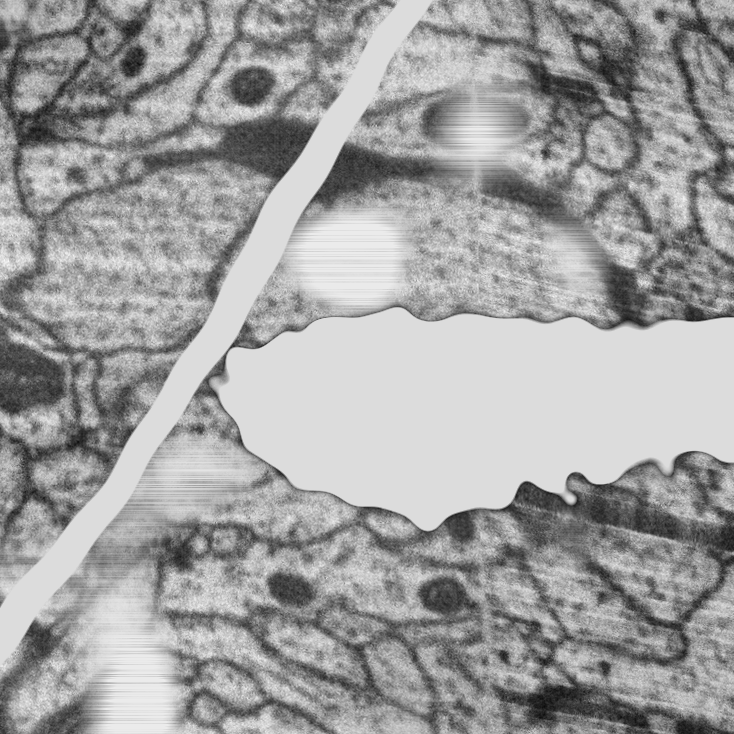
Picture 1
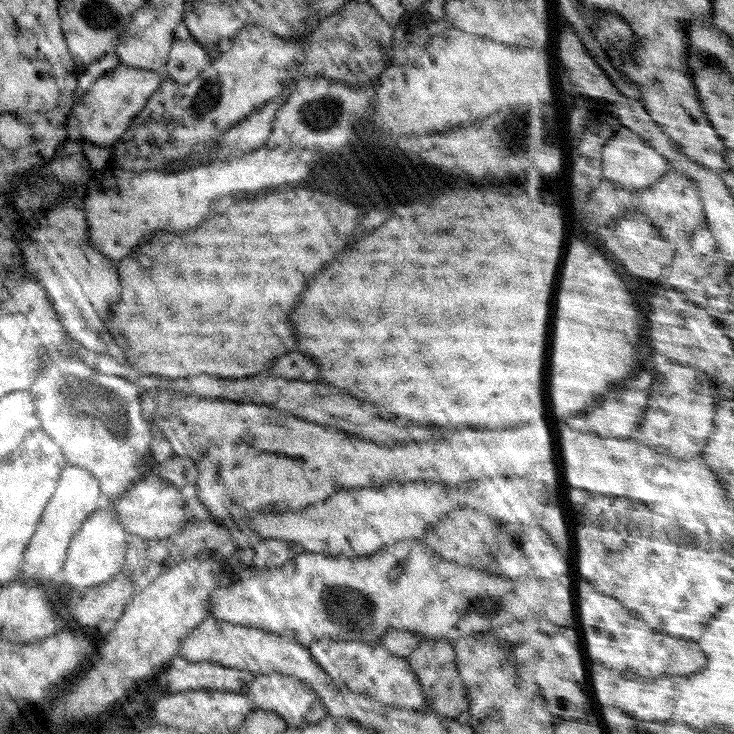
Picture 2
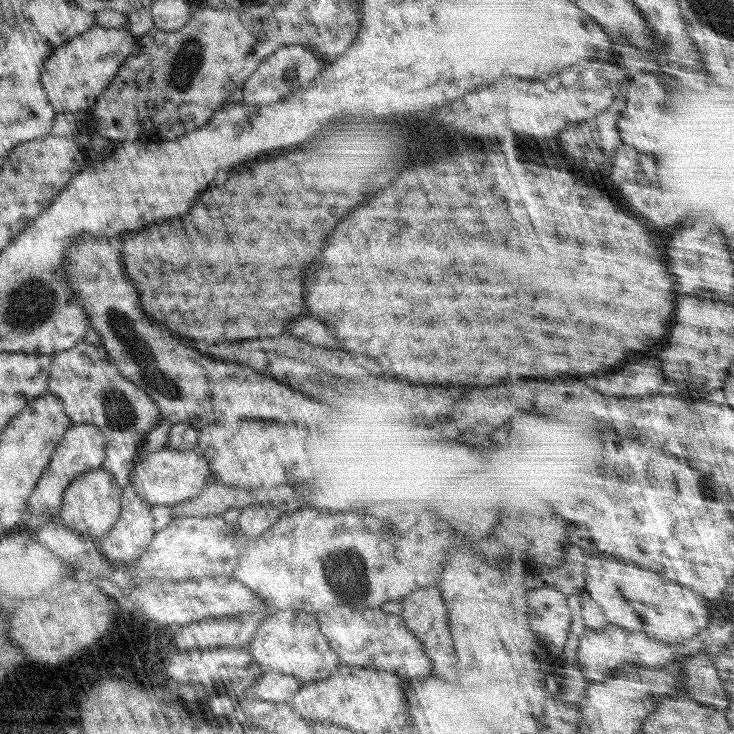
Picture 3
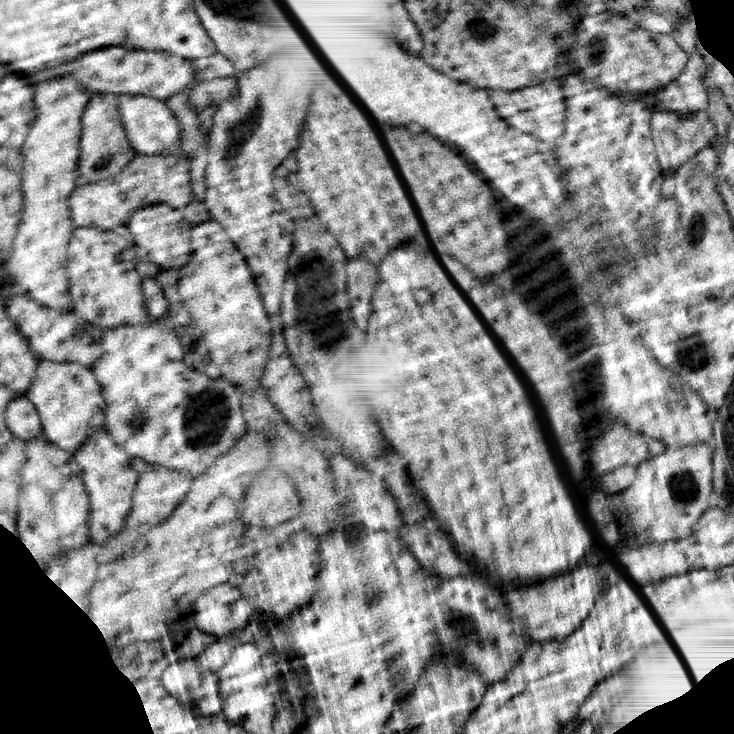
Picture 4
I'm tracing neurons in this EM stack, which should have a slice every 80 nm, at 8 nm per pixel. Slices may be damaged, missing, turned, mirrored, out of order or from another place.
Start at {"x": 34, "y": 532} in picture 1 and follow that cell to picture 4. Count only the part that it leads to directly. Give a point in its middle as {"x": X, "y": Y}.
{"x": 104, "y": 151}

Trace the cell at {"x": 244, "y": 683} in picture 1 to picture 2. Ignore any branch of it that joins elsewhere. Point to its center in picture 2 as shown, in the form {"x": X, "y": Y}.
{"x": 283, "y": 694}

